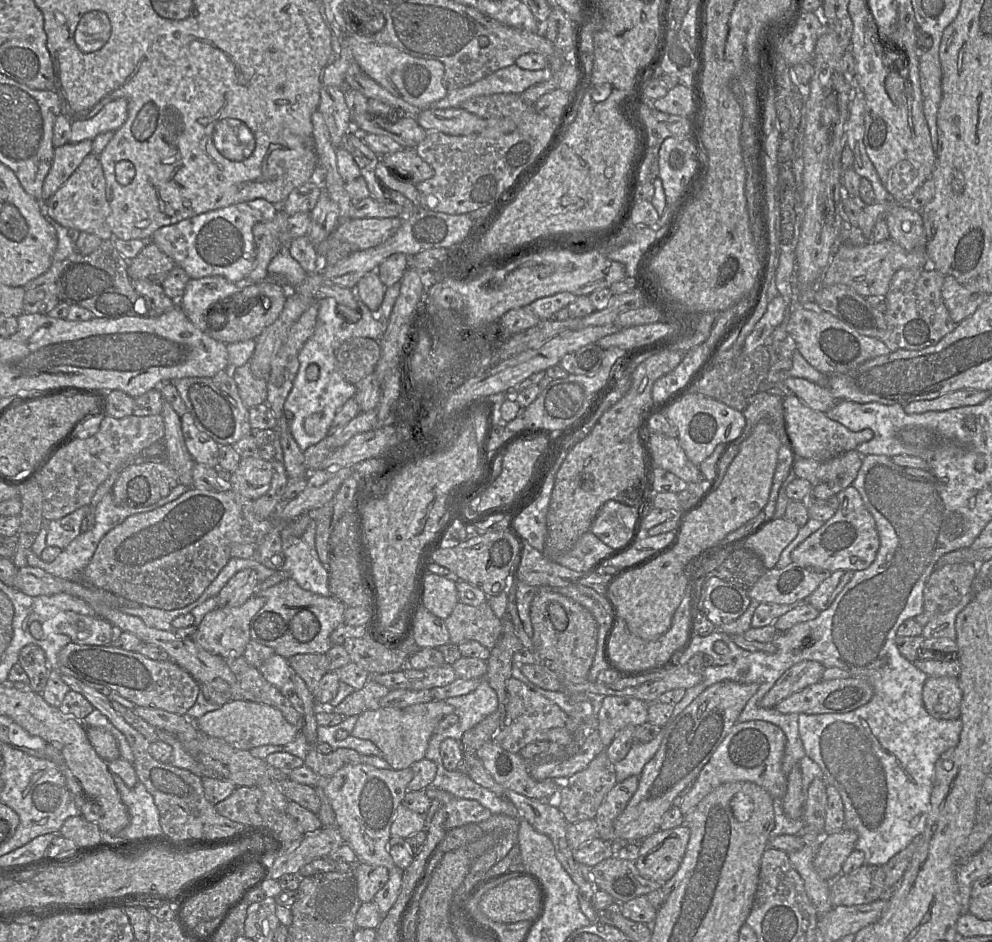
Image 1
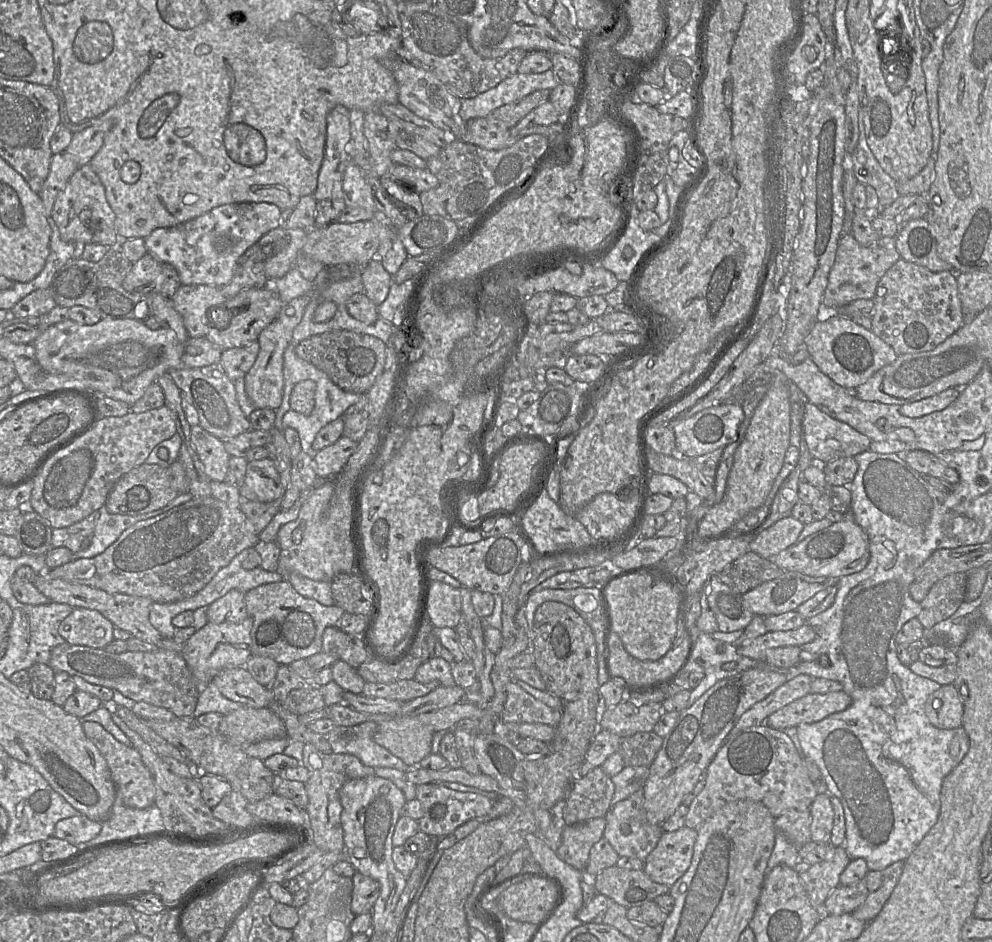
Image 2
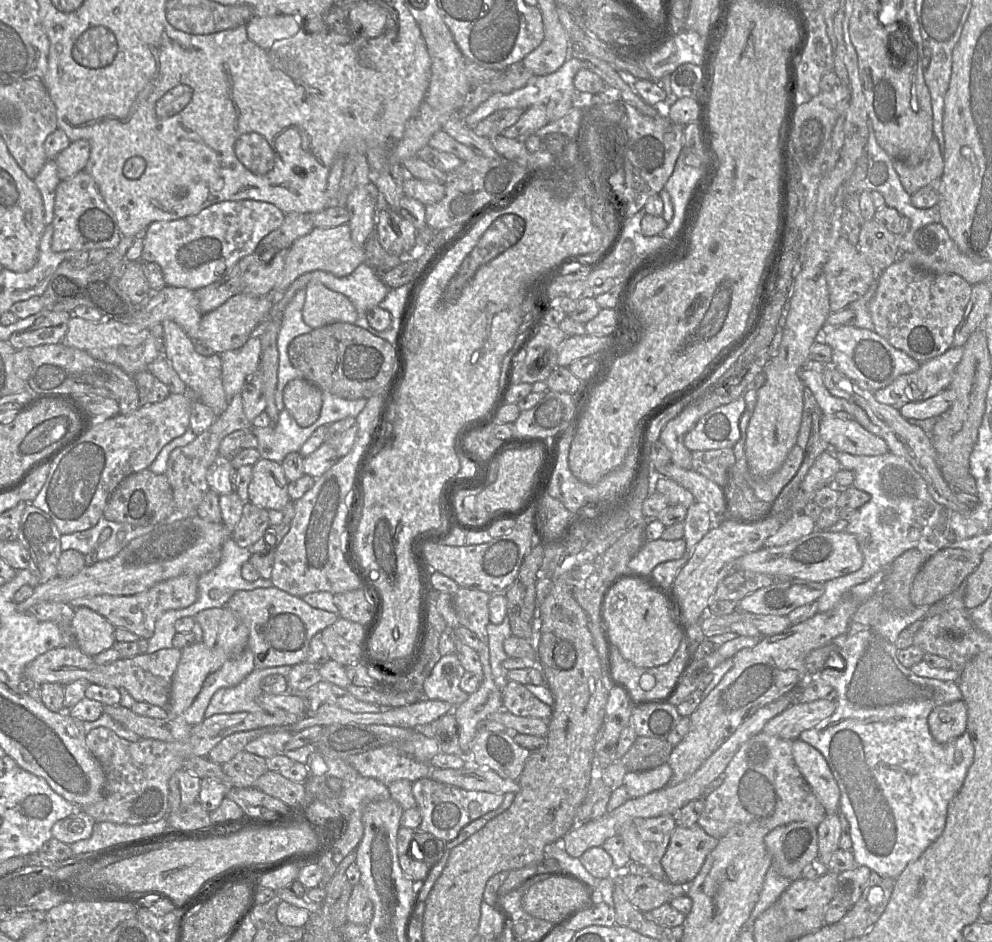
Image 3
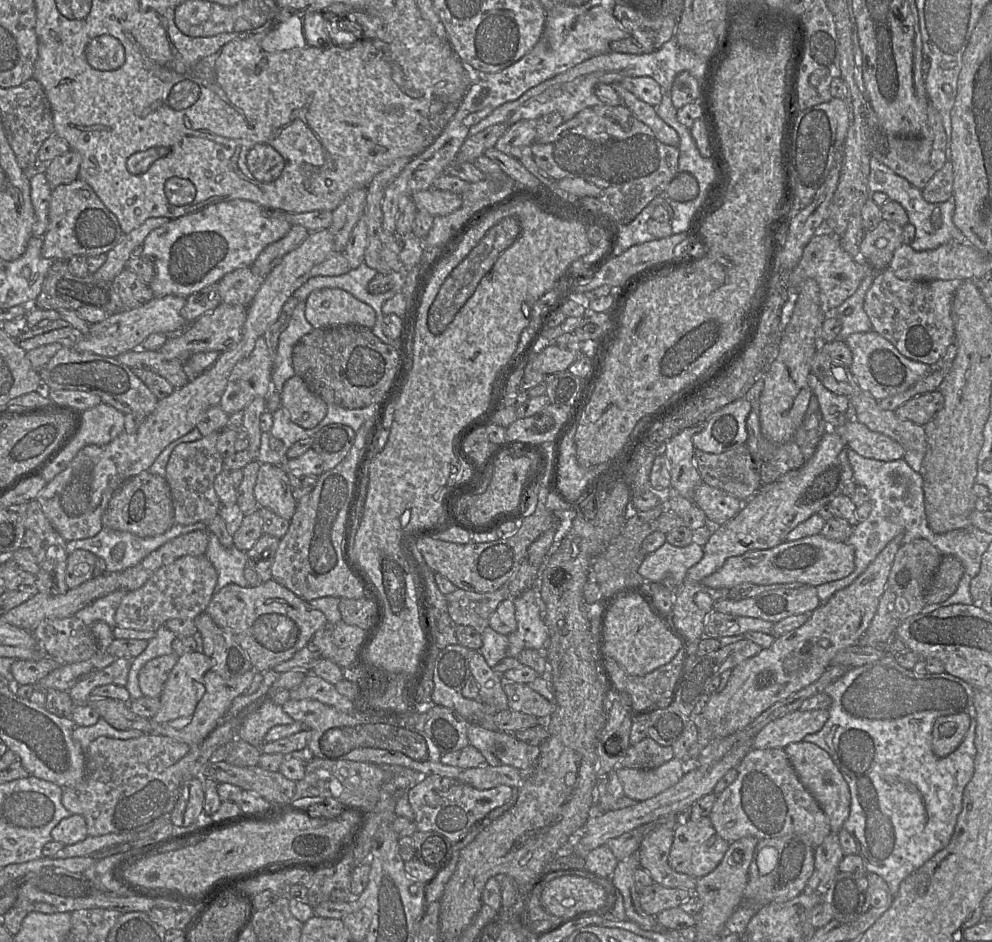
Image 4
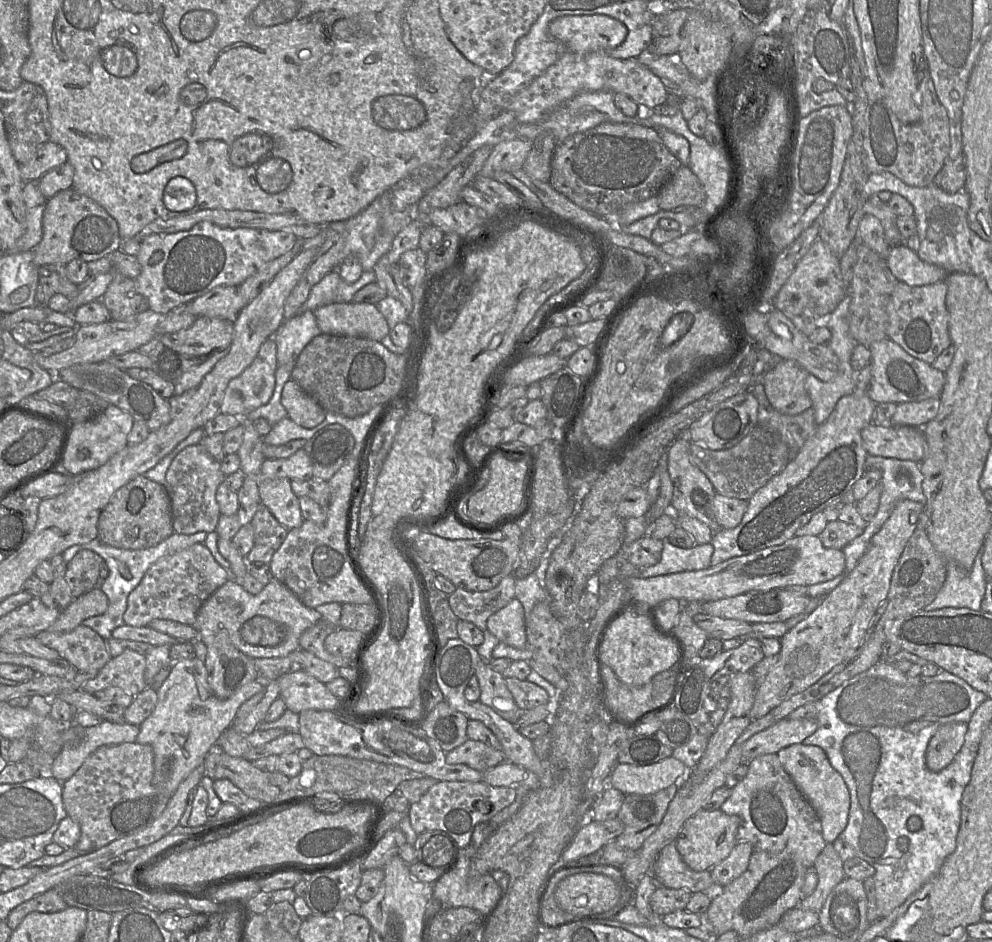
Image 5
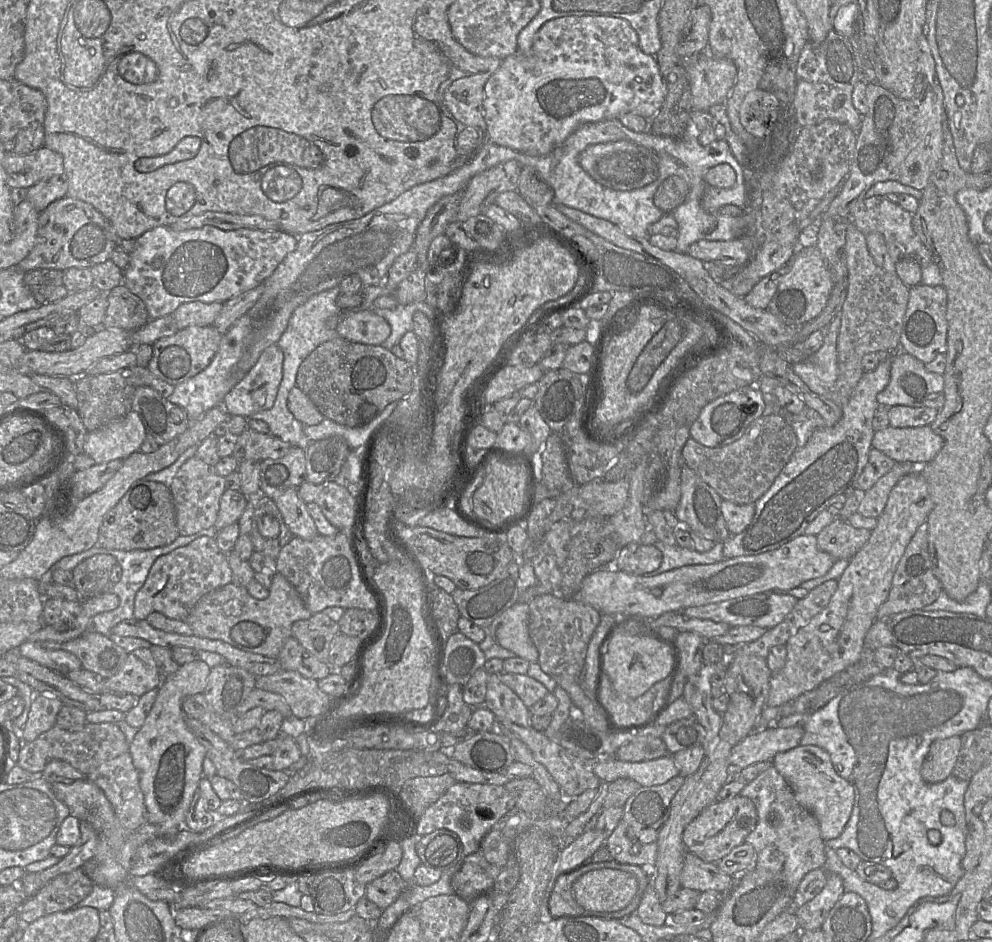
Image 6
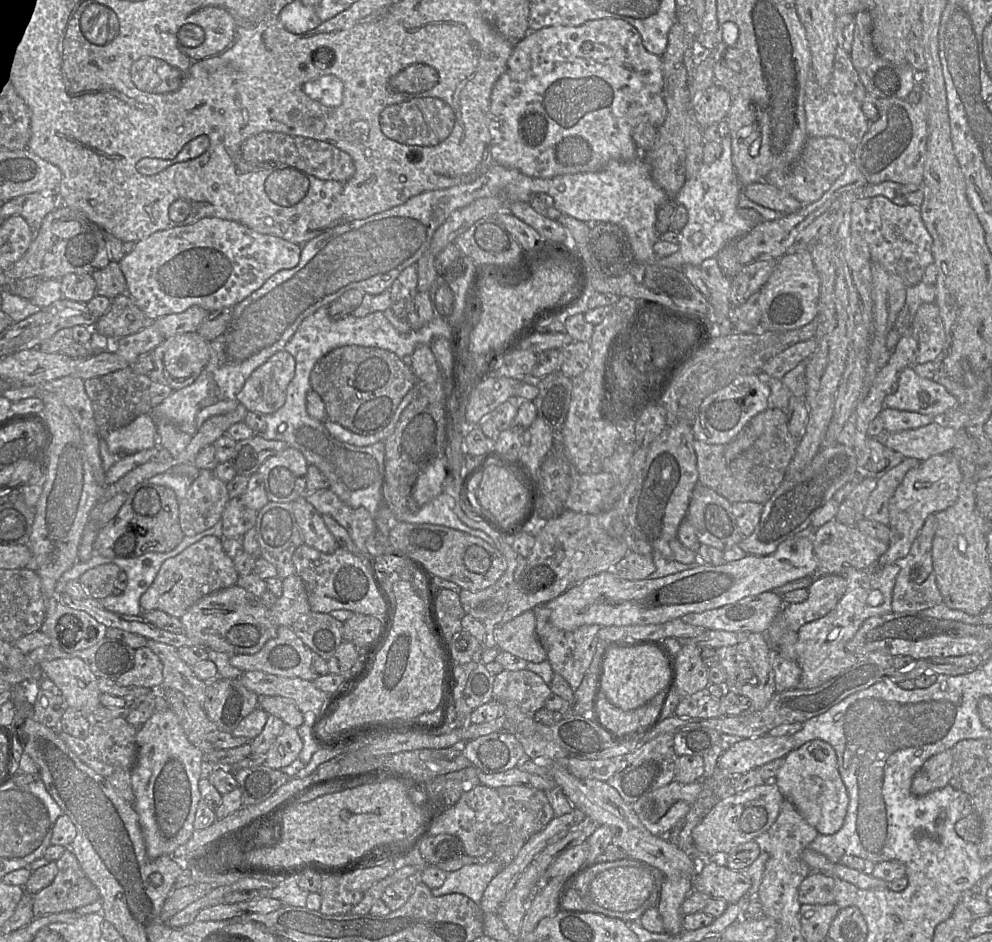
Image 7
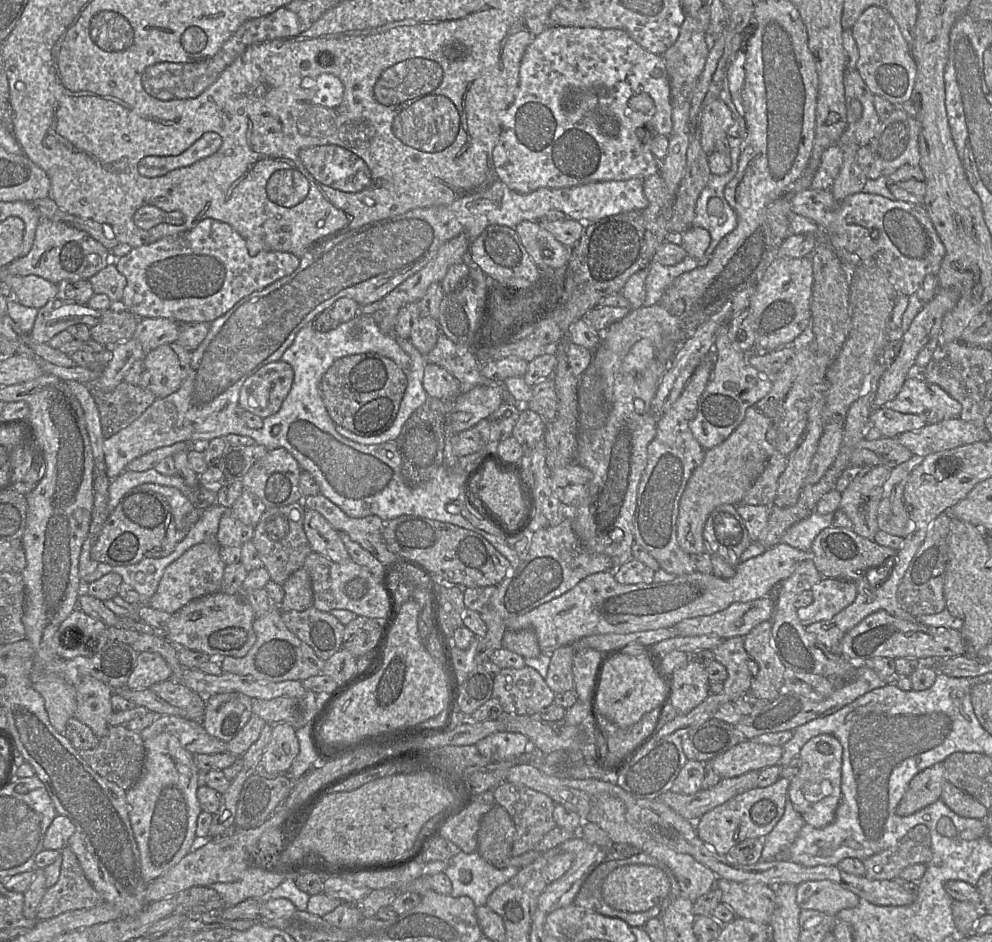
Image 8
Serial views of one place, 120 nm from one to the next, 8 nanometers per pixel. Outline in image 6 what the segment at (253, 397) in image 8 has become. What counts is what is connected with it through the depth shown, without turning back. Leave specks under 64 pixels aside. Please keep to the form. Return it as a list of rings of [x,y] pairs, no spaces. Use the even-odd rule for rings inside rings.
[[[277,344],[267,347],[256,364],[225,395],[222,407],[231,415],[250,417],[269,410],[283,377],[284,355]]]

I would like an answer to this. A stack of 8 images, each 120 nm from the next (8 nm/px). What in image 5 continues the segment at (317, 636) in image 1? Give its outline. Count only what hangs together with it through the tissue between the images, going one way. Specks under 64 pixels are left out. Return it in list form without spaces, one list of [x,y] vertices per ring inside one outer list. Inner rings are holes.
[[[274,577],[257,595],[247,592],[241,581],[228,580],[201,605],[193,627],[199,634],[226,633],[232,644],[250,658],[279,658],[298,650],[302,633],[321,618],[316,609],[304,605]]]

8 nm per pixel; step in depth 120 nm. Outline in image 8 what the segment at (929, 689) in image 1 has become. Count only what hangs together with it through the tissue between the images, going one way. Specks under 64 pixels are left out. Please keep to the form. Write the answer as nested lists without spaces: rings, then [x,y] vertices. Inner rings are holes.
[[[939,762],[916,774],[896,807],[899,816],[909,816],[940,799],[945,779],[944,763]]]

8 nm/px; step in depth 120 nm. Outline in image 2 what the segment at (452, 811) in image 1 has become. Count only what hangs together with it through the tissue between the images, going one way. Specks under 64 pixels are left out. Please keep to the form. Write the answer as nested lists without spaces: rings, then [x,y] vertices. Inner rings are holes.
[[[436,783],[417,785],[416,798],[423,808],[423,816],[418,820],[419,830],[439,838],[451,834],[471,819],[487,815],[494,805],[492,800],[483,795],[452,790]]]

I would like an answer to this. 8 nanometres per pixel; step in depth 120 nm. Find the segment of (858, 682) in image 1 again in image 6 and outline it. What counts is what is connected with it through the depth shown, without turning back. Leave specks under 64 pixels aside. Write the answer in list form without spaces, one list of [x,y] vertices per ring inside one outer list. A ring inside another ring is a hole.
[[[770,726],[764,731],[752,732],[732,749],[731,768],[738,770],[757,762],[773,761],[776,754],[799,746],[803,735],[803,727]]]

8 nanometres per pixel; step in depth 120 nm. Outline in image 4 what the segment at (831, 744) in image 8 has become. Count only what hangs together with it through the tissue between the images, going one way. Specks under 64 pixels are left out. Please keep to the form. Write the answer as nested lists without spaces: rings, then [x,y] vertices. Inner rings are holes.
[[[805,741],[792,743],[784,750],[799,780],[826,814],[831,831],[838,834],[849,816],[851,803],[849,786],[838,767],[825,750],[813,743]]]

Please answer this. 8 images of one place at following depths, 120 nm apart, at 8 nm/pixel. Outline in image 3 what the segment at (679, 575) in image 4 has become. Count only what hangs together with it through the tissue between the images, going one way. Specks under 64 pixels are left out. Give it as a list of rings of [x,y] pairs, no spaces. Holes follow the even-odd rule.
[[[658,539],[646,542],[639,552],[628,562],[628,568],[651,577],[654,568],[663,562],[680,559],[686,550],[685,540],[667,541]]]

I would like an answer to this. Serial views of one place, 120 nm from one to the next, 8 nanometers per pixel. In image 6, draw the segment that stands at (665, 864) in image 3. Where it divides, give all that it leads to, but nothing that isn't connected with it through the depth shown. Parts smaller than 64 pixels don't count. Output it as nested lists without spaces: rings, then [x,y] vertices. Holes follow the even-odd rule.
[[[735,796],[724,802],[714,802],[706,807],[683,832],[683,842],[688,852],[705,862],[717,863],[735,847],[743,844],[755,829],[758,815],[755,804],[747,797]]]

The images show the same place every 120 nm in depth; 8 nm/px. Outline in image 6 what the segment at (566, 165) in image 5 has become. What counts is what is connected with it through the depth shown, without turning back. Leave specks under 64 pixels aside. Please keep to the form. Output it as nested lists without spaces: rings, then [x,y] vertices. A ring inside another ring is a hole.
[[[627,141],[592,145],[580,154],[580,164],[597,183],[618,191],[642,188],[654,182],[658,177],[657,156],[645,147]]]

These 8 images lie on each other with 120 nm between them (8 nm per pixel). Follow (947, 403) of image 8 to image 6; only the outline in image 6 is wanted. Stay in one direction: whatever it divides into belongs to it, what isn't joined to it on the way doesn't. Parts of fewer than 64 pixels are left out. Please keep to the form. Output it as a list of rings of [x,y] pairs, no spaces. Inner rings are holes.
[[[899,348],[891,355],[889,383],[877,394],[876,400],[879,406],[884,407],[902,405],[909,407],[929,407],[940,410],[945,402],[944,379],[941,374],[927,371],[921,361]]]

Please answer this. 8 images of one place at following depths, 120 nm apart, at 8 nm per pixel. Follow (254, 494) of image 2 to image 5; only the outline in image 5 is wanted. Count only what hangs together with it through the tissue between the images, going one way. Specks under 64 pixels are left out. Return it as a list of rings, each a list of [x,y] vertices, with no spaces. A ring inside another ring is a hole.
[[[261,478],[258,486],[261,503],[287,529],[298,528],[304,521],[299,498],[292,491],[290,483],[288,478]]]

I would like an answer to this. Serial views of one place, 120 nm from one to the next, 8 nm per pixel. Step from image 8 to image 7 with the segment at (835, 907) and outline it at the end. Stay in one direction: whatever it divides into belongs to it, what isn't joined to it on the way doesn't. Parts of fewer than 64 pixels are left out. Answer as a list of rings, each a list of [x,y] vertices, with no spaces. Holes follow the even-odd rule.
[[[812,871],[799,886],[798,900],[801,905],[833,903],[834,879],[819,871]]]

